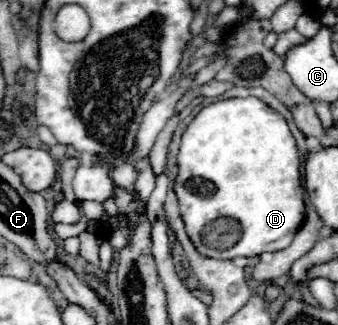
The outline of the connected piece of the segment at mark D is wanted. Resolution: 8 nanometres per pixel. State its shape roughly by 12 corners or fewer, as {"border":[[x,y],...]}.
{"border":[[202,107],[174,191],[212,259],[286,249],[306,207],[286,119]]}

